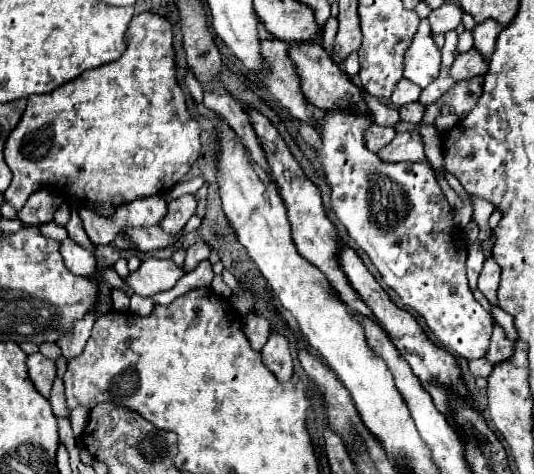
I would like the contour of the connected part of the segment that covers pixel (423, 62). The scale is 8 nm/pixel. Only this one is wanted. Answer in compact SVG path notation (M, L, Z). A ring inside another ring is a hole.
M422 19L420 31L404 59L404 77L424 89L440 75L440 63L440 49L430 37L430 21Z

